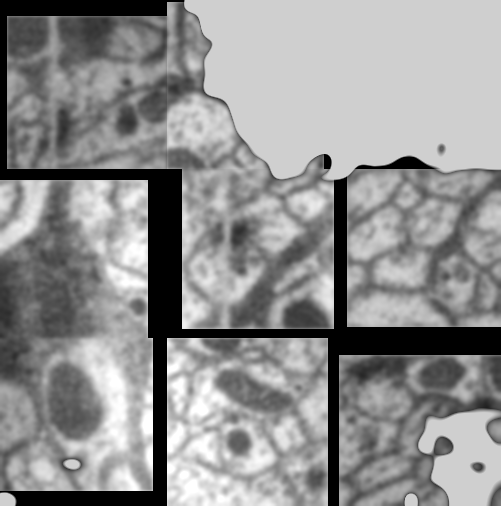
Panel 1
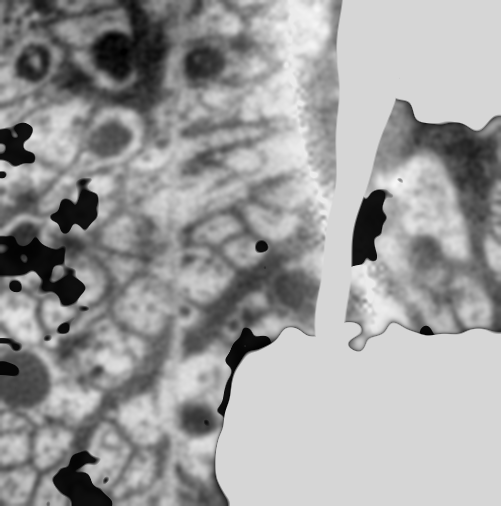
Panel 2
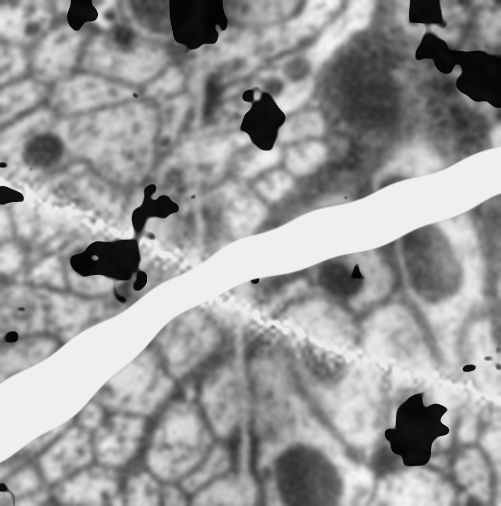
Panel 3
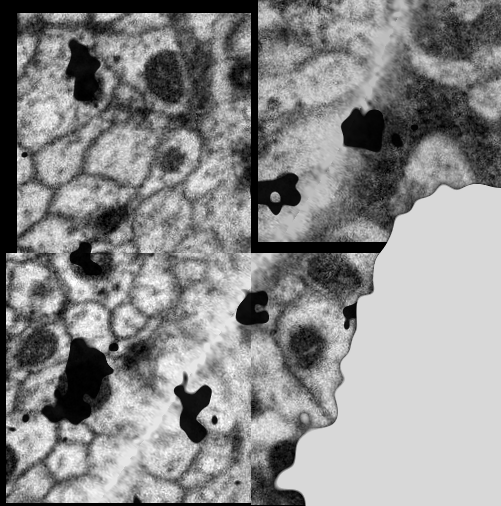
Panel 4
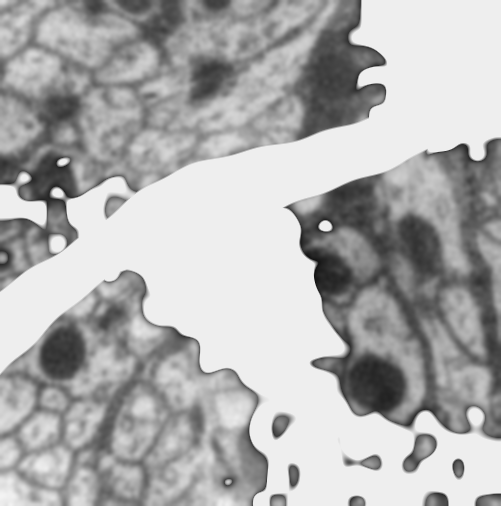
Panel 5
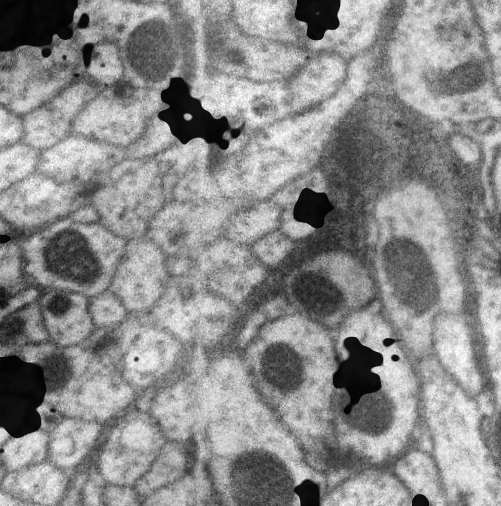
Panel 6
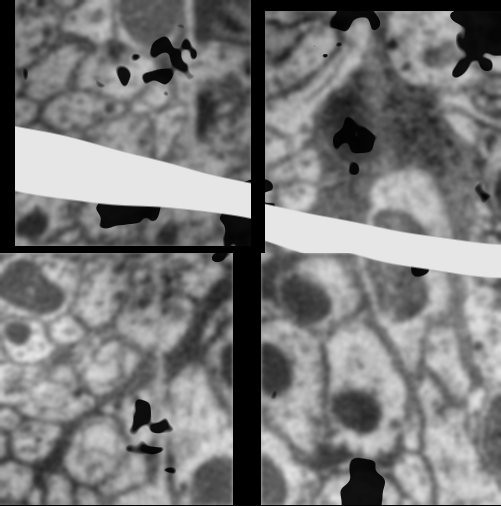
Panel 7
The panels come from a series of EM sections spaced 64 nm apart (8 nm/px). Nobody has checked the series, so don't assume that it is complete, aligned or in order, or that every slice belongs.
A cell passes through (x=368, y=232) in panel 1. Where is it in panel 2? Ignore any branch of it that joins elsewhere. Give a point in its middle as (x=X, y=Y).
(x=11, y=450)

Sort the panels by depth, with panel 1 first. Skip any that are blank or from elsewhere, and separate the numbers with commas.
1, 3, 7, 6, 5, 4, 2

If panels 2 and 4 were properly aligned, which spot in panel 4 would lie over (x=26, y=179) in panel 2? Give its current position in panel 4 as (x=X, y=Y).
(x=95, y=205)

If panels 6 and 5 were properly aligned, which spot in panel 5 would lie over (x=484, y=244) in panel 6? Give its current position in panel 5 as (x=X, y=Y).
(x=493, y=220)

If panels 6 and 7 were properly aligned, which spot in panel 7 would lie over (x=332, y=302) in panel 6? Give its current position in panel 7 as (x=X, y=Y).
(x=319, y=305)

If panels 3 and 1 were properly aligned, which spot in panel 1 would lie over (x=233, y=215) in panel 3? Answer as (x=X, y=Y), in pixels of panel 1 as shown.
(x=261, y=227)

